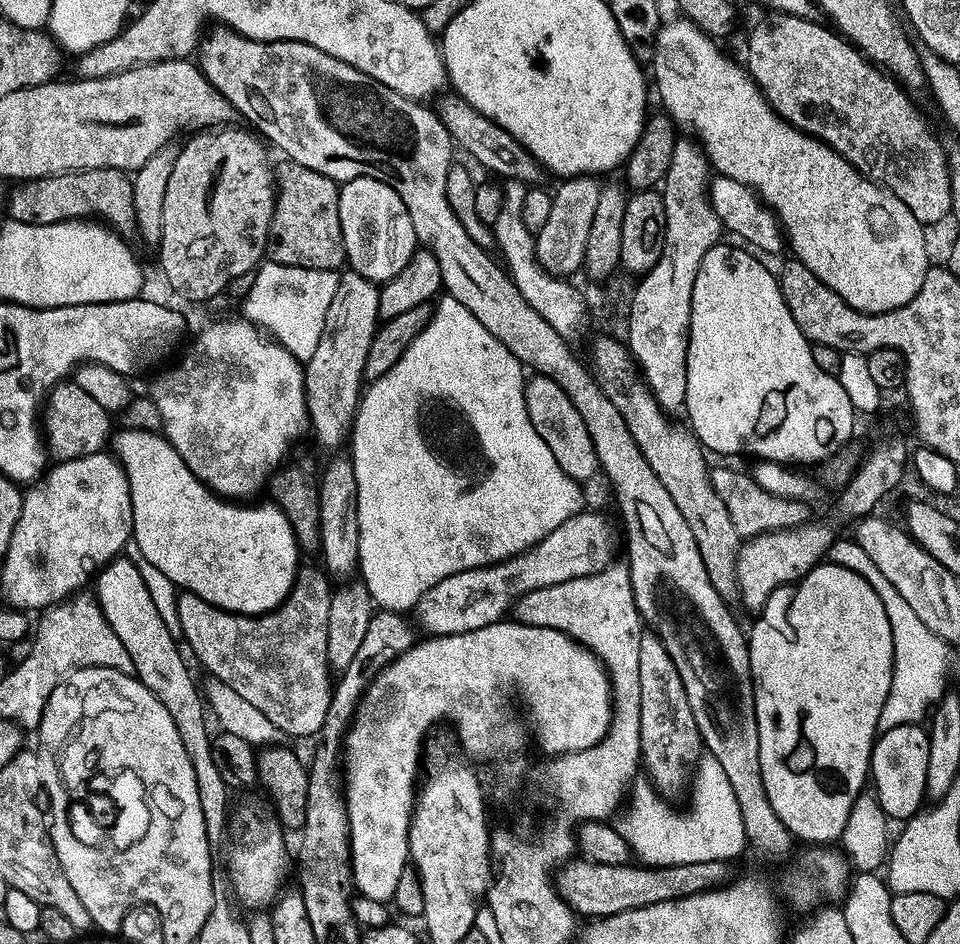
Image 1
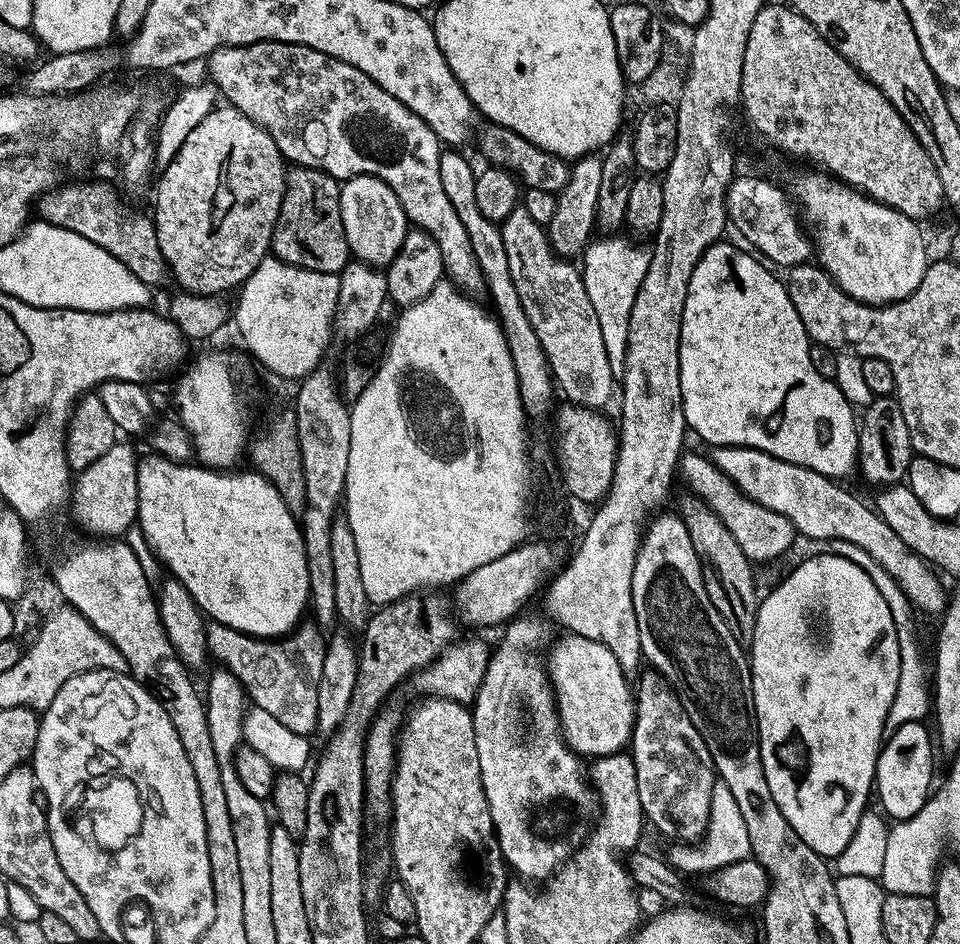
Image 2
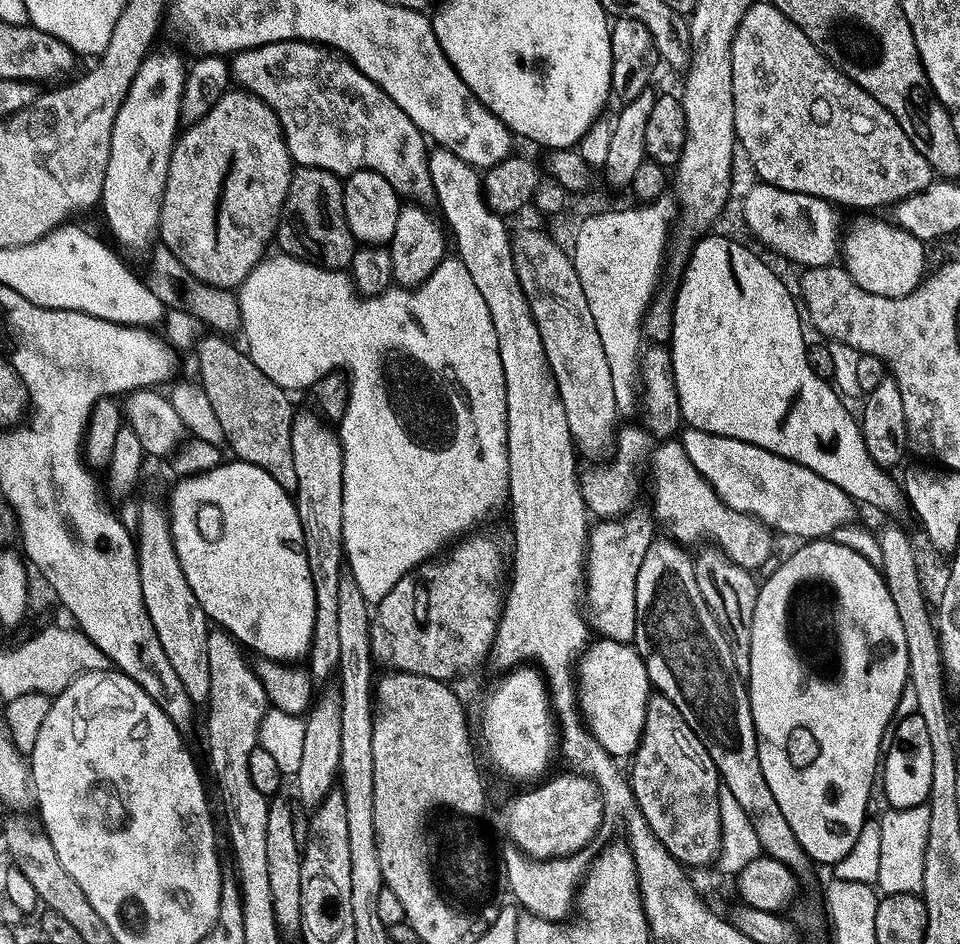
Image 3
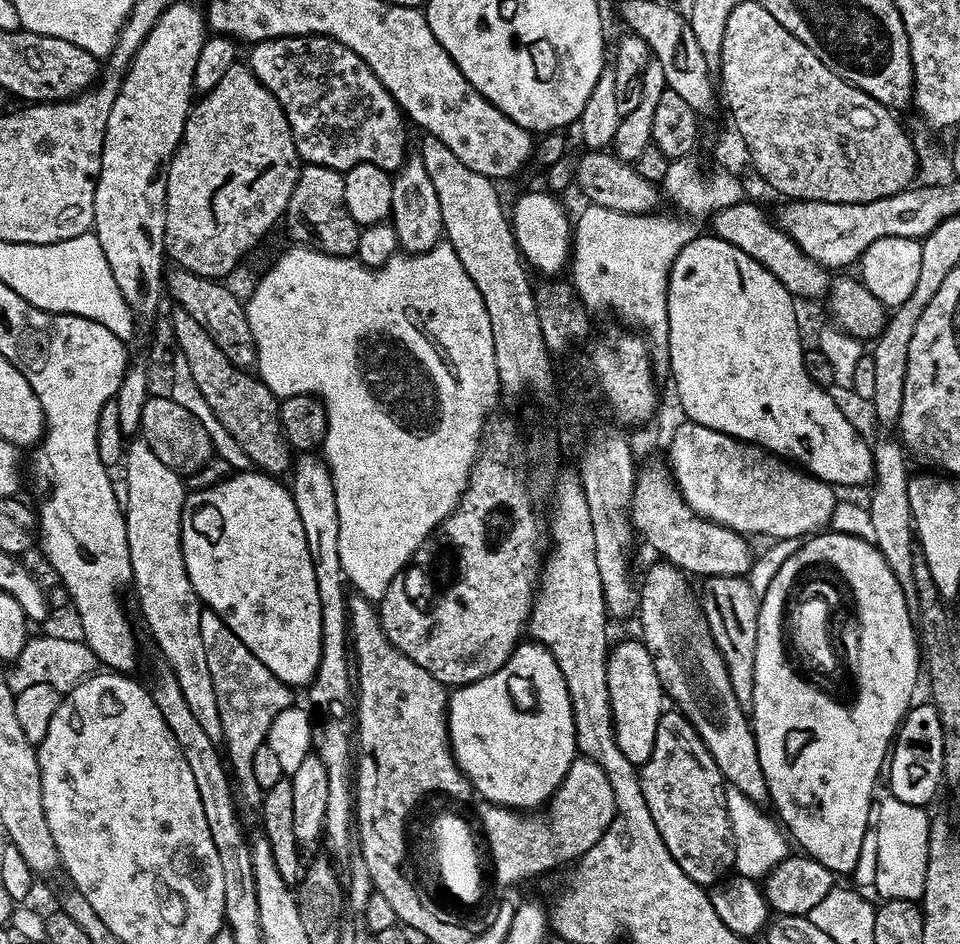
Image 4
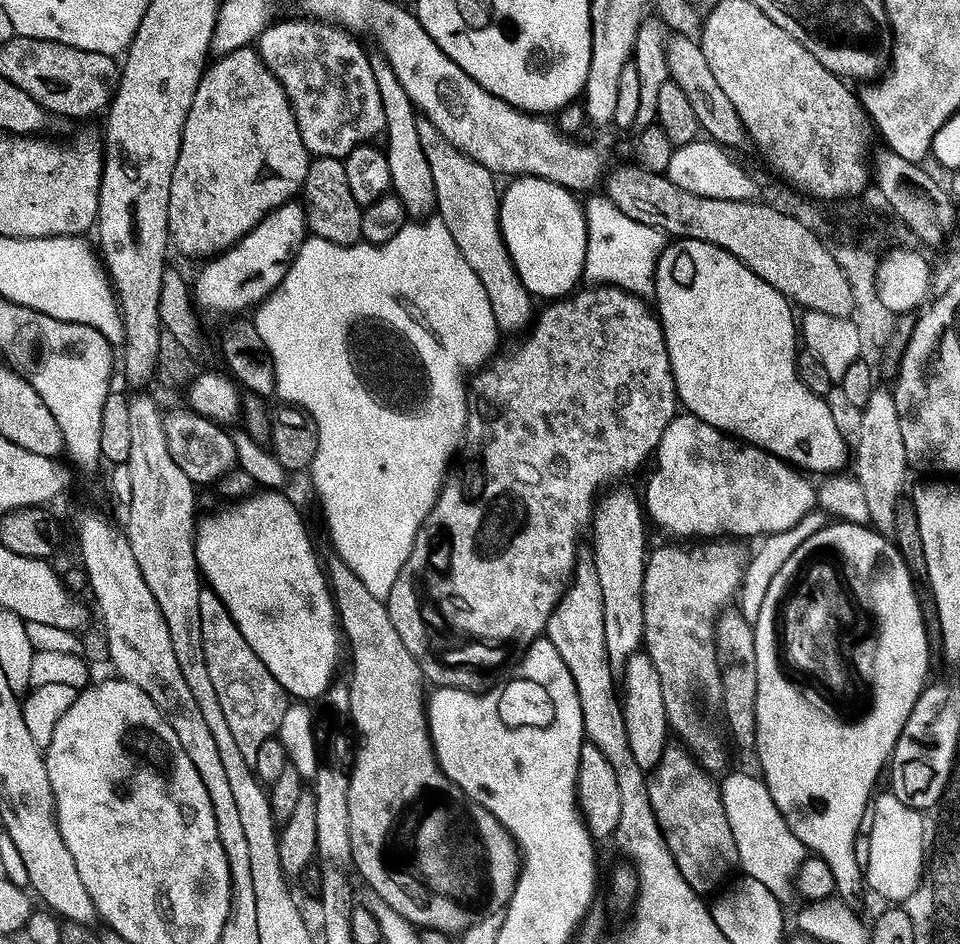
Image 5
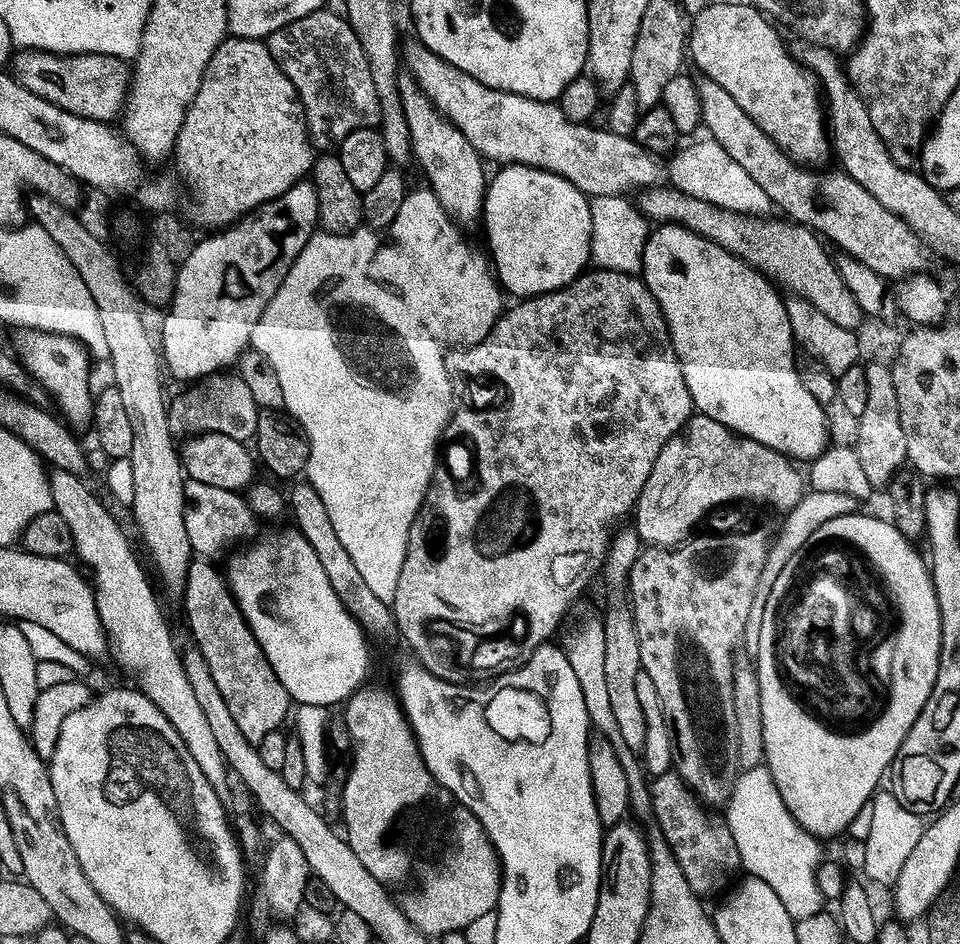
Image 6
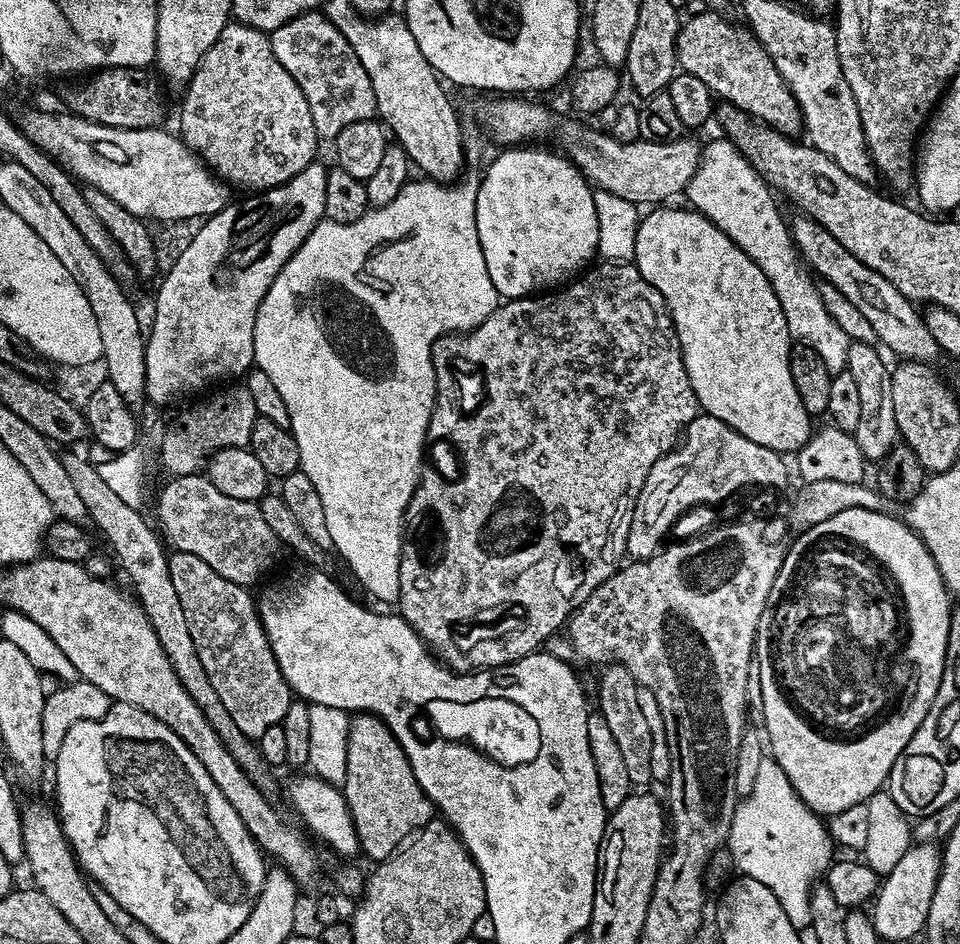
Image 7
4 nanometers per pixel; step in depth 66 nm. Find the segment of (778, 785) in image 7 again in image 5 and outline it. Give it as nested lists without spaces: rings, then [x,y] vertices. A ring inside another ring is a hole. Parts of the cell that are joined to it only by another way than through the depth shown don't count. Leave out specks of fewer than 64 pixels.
[[[729,771],[723,777],[725,780],[722,780],[722,795],[726,806],[726,818],[730,822],[730,830],[734,830],[734,842],[738,846],[739,867],[743,875],[762,882],[762,886],[766,886],[766,890],[774,893],[777,900],[787,902],[792,892],[794,896],[794,881],[800,871],[801,862],[806,859],[804,843],[790,830],[778,806],[774,806],[774,798],[770,798],[770,790],[759,775],[751,776],[748,772],[731,772]]]

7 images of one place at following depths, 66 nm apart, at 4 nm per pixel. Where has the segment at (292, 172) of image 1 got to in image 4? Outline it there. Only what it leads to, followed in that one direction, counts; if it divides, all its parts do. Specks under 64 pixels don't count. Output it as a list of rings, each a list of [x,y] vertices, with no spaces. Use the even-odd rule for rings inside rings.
[[[304,164],[294,186],[294,194],[290,194],[282,224],[288,227],[288,236],[293,245],[315,248],[317,252],[325,252],[328,256],[356,256],[361,225],[356,224],[350,216],[346,206],[344,173],[338,170],[317,164]]]

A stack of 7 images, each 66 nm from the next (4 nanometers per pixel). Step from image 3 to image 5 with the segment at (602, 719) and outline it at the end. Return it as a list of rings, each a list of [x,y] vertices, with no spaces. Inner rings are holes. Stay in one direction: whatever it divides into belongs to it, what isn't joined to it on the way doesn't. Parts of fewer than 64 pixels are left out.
[[[639,652],[631,656],[624,665],[622,673],[624,690],[622,686],[622,707],[625,726],[627,728],[627,740],[634,752],[634,758],[644,773],[651,773],[658,766],[662,758],[666,741],[664,735],[669,735],[668,719],[665,714],[665,702],[662,699],[661,679],[650,662],[647,653]]]

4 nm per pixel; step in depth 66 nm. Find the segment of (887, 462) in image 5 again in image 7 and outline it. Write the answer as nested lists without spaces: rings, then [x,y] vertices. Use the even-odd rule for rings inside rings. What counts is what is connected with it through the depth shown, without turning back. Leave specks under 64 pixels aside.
[[[853,341],[848,348],[847,371],[857,383],[861,399],[861,420],[852,433],[867,461],[880,462],[897,445],[899,432],[894,415],[894,394],[892,374],[882,363],[877,349],[870,344]]]

